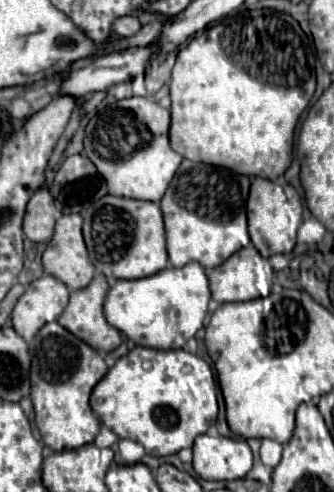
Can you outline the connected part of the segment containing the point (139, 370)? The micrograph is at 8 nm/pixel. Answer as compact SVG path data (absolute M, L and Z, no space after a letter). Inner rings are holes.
M143 346L119 358L105 374L91 394L91 408L119 438L139 442L151 456L169 456L191 448L193 440L205 434L217 420L219 410L215 378L203 358L185 350L153 350Z

